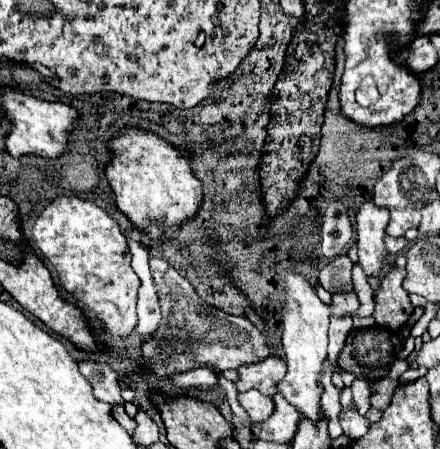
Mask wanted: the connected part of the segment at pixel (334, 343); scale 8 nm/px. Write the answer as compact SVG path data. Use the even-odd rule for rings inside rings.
M332 315L330 317L330 343L328 343L328 361L332 369L338 369L338 353L346 341L348 331L352 329L352 315Z

